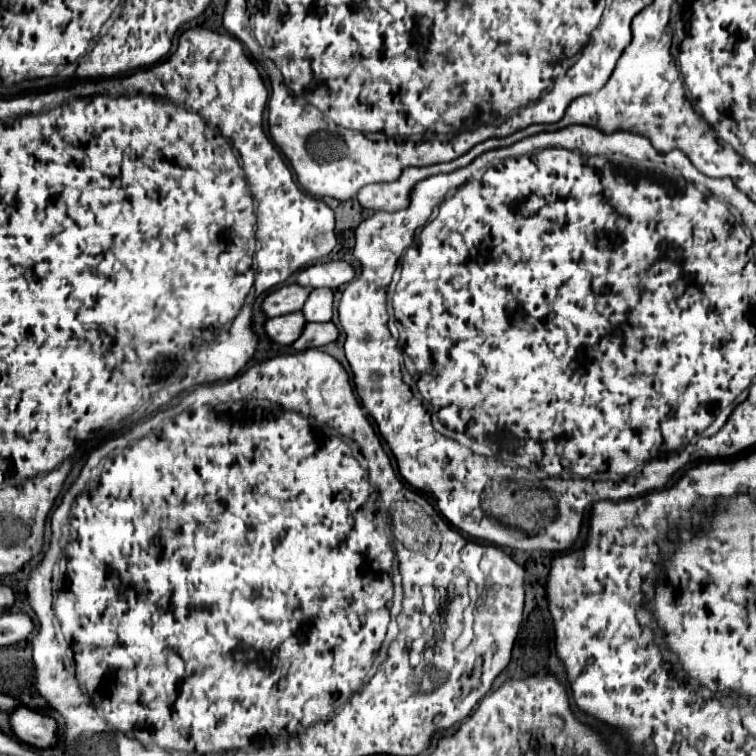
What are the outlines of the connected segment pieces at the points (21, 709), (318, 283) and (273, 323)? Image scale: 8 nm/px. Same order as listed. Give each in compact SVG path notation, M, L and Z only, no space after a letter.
M16 705L8 711L8 721L14 735L32 747L44 749L56 743L56 721L28 709L26 705Z
M322 261L316 265L310 265L308 269L302 269L296 277L296 283L300 287L330 287L336 289L344 283L350 283L354 279L354 269L346 261Z
M296 311L296 313L268 319L264 323L264 331L270 337L270 341L274 341L278 345L292 345L300 337L304 325L306 325L304 315L300 311Z

